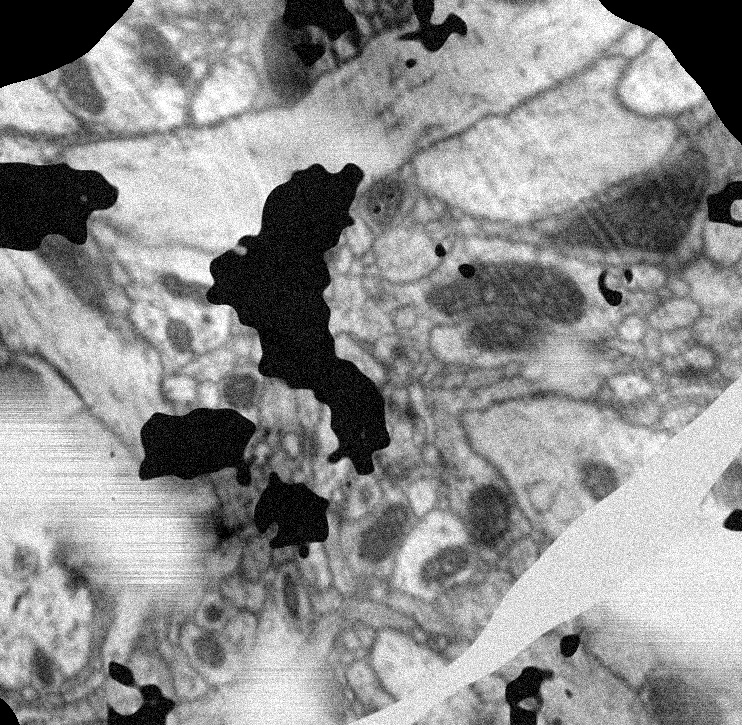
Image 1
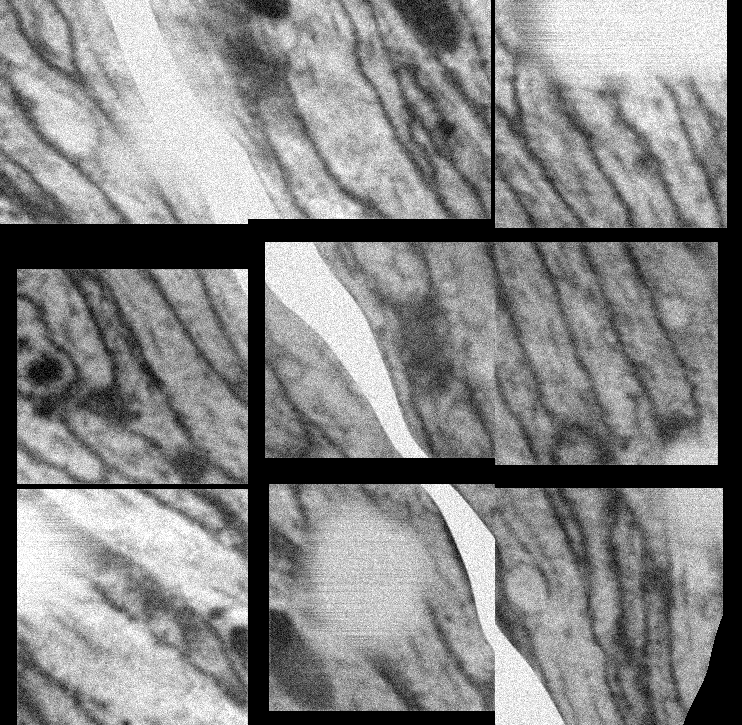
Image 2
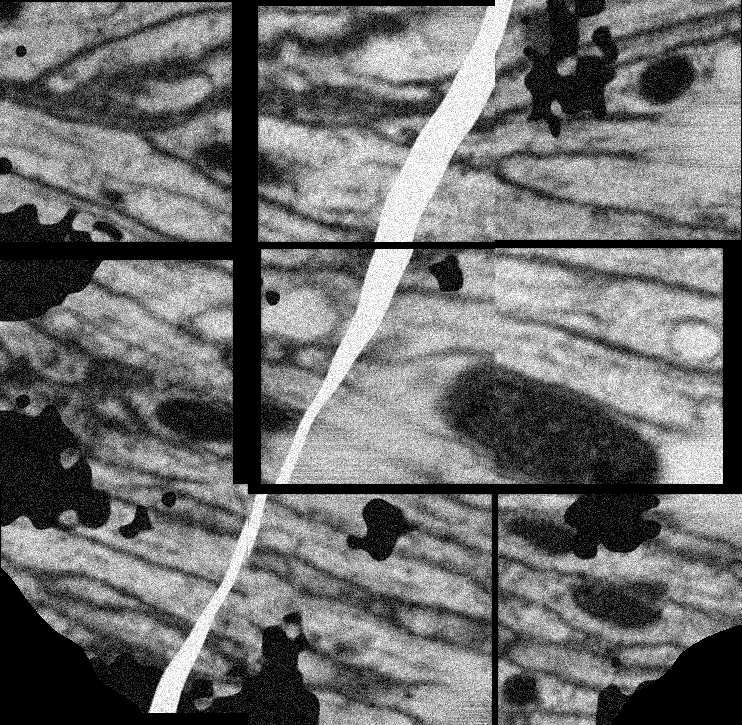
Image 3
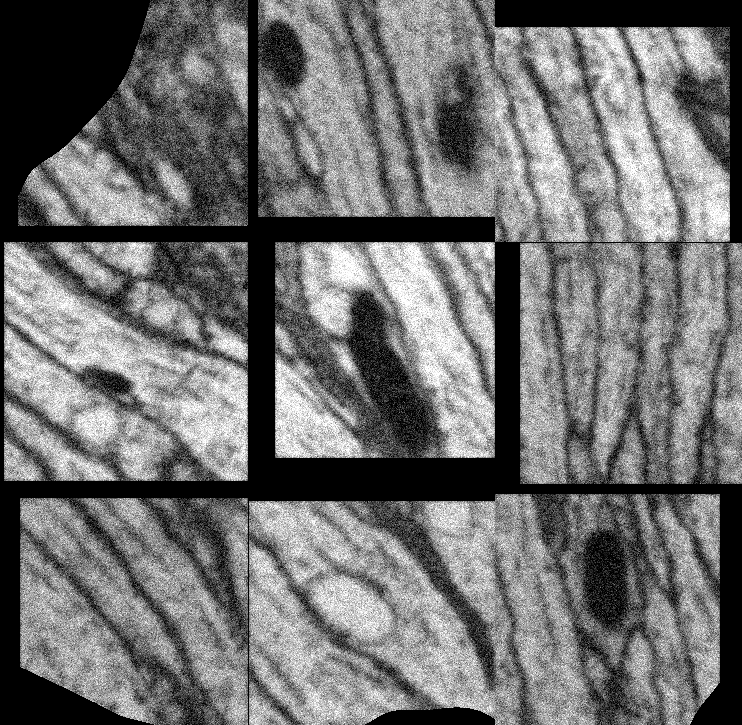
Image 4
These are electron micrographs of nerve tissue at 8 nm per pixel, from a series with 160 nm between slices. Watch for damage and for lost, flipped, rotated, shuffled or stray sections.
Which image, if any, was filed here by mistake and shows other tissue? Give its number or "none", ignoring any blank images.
1

